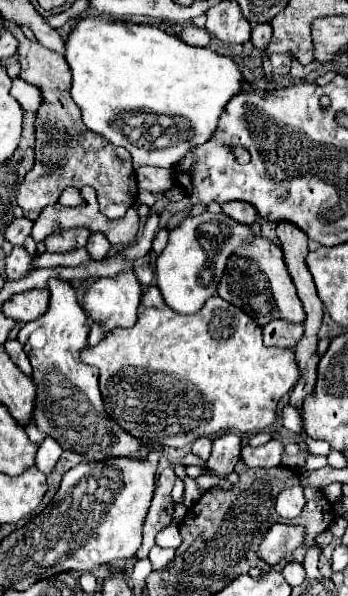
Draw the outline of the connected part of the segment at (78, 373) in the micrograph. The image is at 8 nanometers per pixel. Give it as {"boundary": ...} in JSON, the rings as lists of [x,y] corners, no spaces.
{"boundary":[[[51,277],[49,279],[49,289],[51,289],[51,299],[49,299],[49,309],[35,321],[25,323],[17,335],[17,341],[23,345],[31,365],[33,365],[33,381],[37,385],[37,397],[35,397],[35,409],[33,409],[33,419],[35,425],[41,433],[53,437],[63,449],[77,451],[85,455],[87,459],[103,461],[105,457],[147,457],[145,447],[141,441],[135,441],[129,433],[125,433],[105,411],[103,411],[103,399],[99,393],[99,371],[97,367],[85,365],[79,359],[79,351],[87,345],[89,337],[89,317],[77,303],[77,293],[69,281],[63,281],[61,277]]]}

